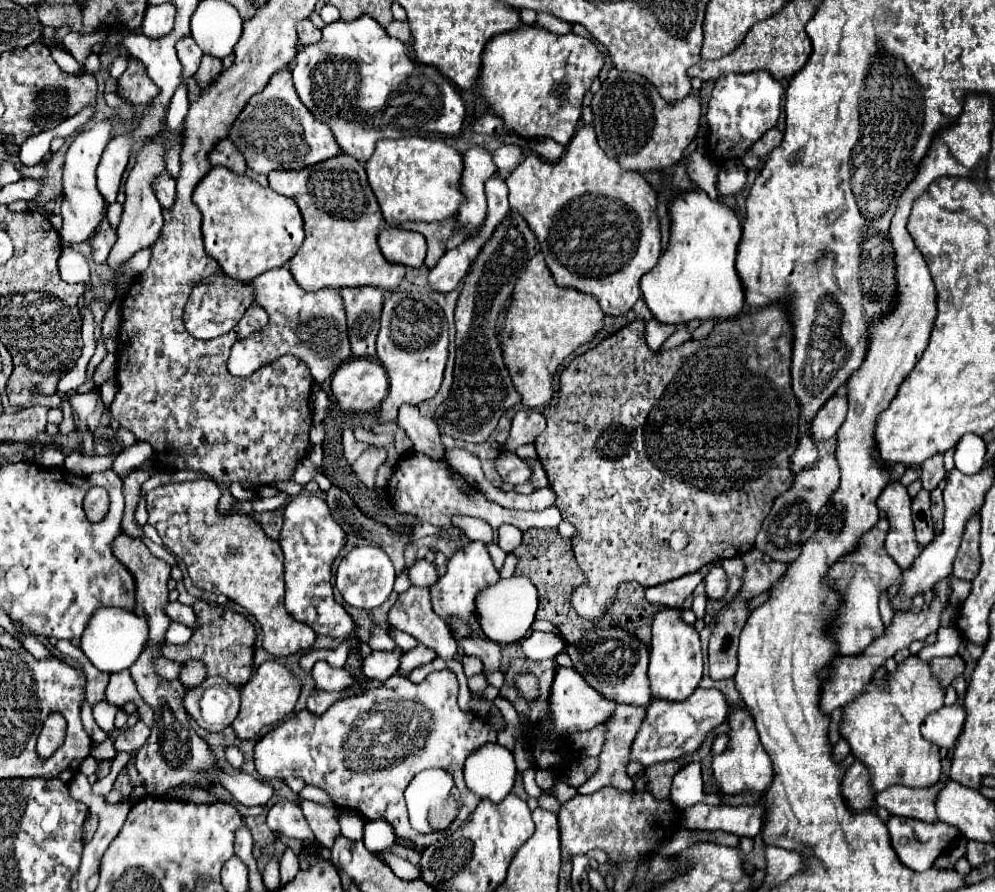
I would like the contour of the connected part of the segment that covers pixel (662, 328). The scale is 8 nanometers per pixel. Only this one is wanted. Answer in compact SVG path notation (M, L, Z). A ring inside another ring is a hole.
M650 319L646 323L646 327L648 327L648 345L652 349L660 349L662 343L676 331L674 325L664 325L664 323L656 321L656 319Z

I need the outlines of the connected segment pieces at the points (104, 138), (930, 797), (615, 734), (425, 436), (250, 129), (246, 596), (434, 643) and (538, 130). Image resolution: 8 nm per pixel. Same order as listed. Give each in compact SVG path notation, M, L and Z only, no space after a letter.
M104 119L96 125L92 125L90 129L86 129L84 133L76 135L74 141L70 143L68 151L66 151L66 163L64 163L64 199L62 199L62 229L60 229L60 237L64 245L76 245L76 243L84 243L88 241L98 225L102 223L104 215L106 215L106 201L100 195L98 187L96 187L96 167L98 161L102 157L102 151L106 149L108 141L112 139L112 129L114 129L114 121L112 119Z
M944 781L928 789L912 789L912 787L888 787L884 793L876 795L876 805L886 807L890 815L910 817L926 823L938 823L936 815L936 797Z
M618 705L616 707L616 713L612 715L612 721L608 721L606 731L608 731L608 739L604 743L602 751L599 755L599 767L598 771L592 775L592 779L588 779L580 789L578 793L580 795L588 795L588 793L594 793L606 785L610 787L618 787L622 791L632 791L634 787L634 781L628 777L626 769L628 769L628 761L630 761L630 749L632 749L632 743L634 743L634 737L646 717L646 711L648 711L648 705L646 707L634 707L634 705Z
M402 405L400 413L398 413L398 425L412 439L416 453L432 457L432 461L446 461L446 455L444 455L446 449L440 441L440 433L436 429L436 423L428 417L422 417L418 407Z
M288 69L278 71L264 87L264 91L248 101L230 129L230 139L246 157L248 167L264 175L276 169L304 169L308 165L316 165L342 155L332 129L324 121L316 121L300 101Z
M190 481L190 483L168 483L160 485L146 495L146 507L150 513L150 525L158 531L162 543L186 563L186 569L200 589L206 589L210 593L226 595L230 601L242 605L248 613L252 613L264 631L264 647L274 657L294 655L300 651L308 651L314 645L314 631L296 621L292 615L288 615L284 607L284 555L278 545L278 541L272 541L266 537L264 529L250 517L250 515L232 515L222 517L210 507L208 501L218 501L220 489L212 481Z
M410 587L406 593L400 593L396 603L392 605L392 609L388 613L386 623L392 629L398 629L398 631L414 635L416 641L420 641L426 647L434 649L438 653L438 657L442 657L442 659L454 659L454 655L458 651L458 645L456 645L446 621L440 615L434 613L434 609L430 605L430 591L426 587Z
M522 25L488 41L476 93L488 101L488 107L504 119L512 133L524 139L550 137L568 145L576 131L584 93L602 67L602 53L588 39L576 33L554 35L536 25Z

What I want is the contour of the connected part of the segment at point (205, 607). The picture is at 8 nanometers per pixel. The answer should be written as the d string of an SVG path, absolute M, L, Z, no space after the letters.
M196 601L192 609L196 613L198 627L194 629L190 641L184 645L164 645L162 655L176 663L184 663L188 659L200 659L206 663L210 675L222 675L236 687L248 683L250 677L254 675L254 643L256 643L254 625L244 615L232 609L220 605L210 607L208 601Z

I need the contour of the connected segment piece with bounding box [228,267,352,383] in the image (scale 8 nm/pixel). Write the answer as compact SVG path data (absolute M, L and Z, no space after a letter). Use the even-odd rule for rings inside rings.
M286 267L256 277L252 285L256 289L256 303L268 313L268 327L264 329L264 337L246 337L233 345L228 359L228 371L232 375L248 377L258 365L290 353L308 365L314 381L324 383L334 375L338 365L352 359L344 301L336 289L308 293L294 281ZM302 321L306 323L306 331L302 331Z

